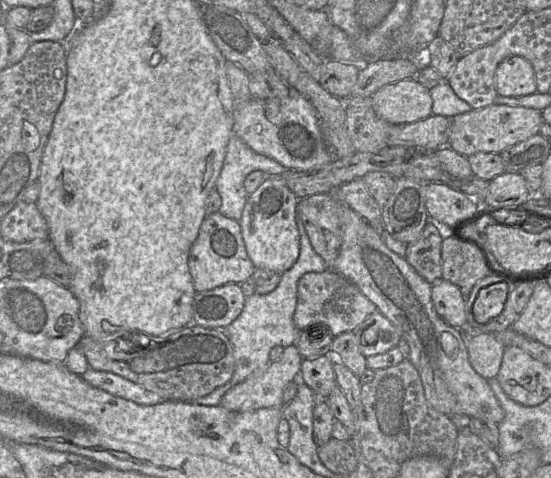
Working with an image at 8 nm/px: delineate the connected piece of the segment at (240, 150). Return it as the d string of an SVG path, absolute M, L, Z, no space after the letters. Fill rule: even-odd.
M233 135L228 142L223 166L216 181L216 190L221 197L219 212L224 217L238 222L241 219L243 209L249 196L245 191L244 181L246 177L254 171L262 171L267 175L281 175L288 170L275 160L254 152L242 139Z

